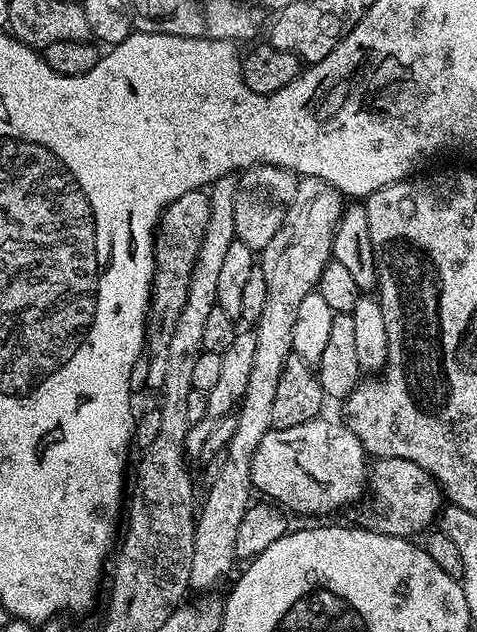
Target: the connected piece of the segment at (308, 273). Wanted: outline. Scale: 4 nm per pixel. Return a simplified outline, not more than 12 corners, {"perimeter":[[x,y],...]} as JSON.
{"perimeter":[[301,177],[260,250],[267,307],[229,458],[204,490],[190,590],[235,564],[299,303],[333,255],[343,195]]}

